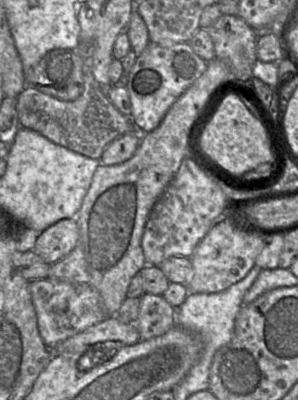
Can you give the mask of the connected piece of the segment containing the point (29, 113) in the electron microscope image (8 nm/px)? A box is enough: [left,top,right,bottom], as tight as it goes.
[16,35,136,159]

